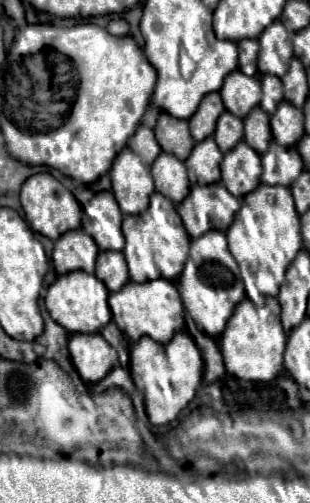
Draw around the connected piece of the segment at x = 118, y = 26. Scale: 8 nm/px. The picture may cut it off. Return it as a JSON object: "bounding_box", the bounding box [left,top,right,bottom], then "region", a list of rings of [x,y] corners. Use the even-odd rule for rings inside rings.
{"bounding_box":[106,19,130,35],"region":[[[112,19],[106,29],[108,29],[108,33],[112,33],[112,35],[128,35],[128,33],[130,33],[130,25],[128,25],[128,21],[124,21],[124,19]]]}

